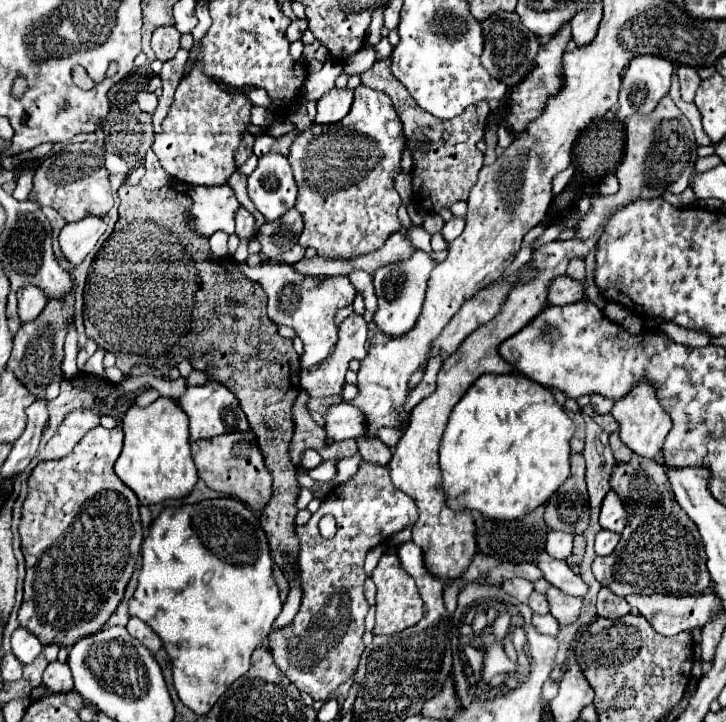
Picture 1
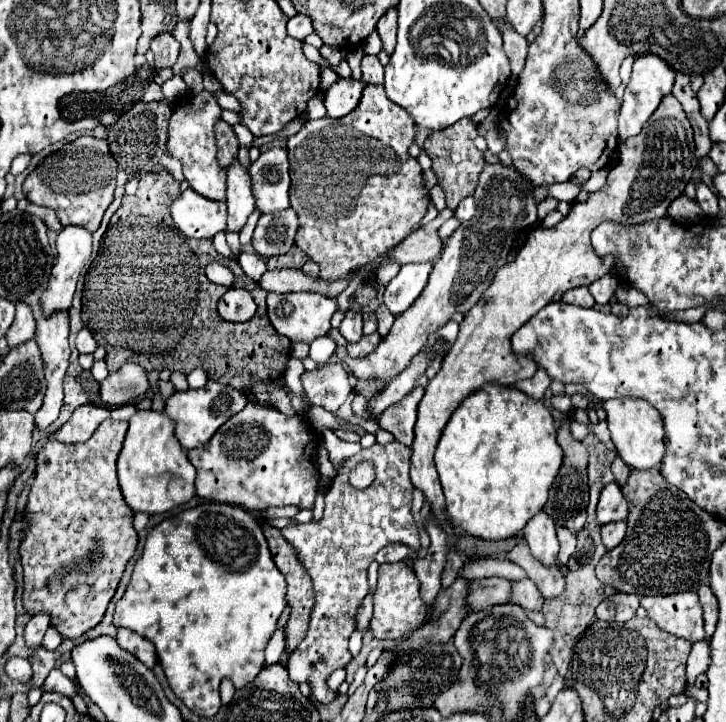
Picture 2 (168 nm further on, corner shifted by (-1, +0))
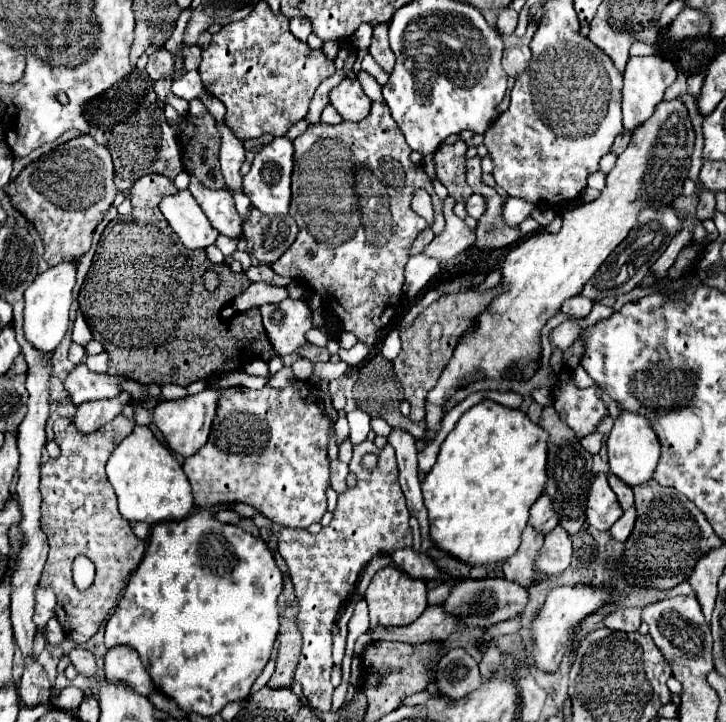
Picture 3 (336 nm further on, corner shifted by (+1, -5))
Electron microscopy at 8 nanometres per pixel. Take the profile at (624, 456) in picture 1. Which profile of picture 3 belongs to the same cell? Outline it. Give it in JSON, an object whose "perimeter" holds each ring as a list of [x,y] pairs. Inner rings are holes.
{"perimeter":[[[608,476],[608,482],[610,482],[610,488],[614,490],[616,498],[618,498],[618,504],[622,506],[622,510],[628,510],[632,504],[634,504],[634,492],[630,486],[626,486],[618,476]]]}

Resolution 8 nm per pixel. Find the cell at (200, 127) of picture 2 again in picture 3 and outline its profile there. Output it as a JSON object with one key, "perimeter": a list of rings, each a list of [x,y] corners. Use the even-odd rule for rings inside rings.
{"perimeter":[[[190,178],[190,188],[200,208],[204,210],[210,224],[224,236],[234,236],[236,240],[242,238],[242,220],[234,208],[232,192],[230,190],[210,190],[198,184],[198,180]]]}

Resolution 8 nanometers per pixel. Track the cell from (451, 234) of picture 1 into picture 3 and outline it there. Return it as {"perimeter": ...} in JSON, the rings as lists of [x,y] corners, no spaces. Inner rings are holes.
{"perimeter":[[[472,194],[472,196],[466,200],[466,210],[468,210],[470,216],[474,216],[474,218],[478,220],[478,218],[486,212],[486,202],[484,202],[484,198],[478,196],[478,194]]]}

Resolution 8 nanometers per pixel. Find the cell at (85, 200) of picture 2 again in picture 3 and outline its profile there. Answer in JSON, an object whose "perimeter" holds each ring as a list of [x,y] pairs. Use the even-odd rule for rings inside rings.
{"perimeter":[[[80,134],[30,162],[18,178],[10,180],[2,190],[10,196],[12,206],[38,230],[48,266],[60,264],[62,260],[78,262],[90,250],[92,234],[118,194],[110,152],[88,134]]]}

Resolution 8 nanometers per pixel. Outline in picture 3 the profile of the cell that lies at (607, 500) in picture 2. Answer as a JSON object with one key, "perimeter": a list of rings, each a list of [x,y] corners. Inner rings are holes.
{"perimeter":[[[596,474],[588,490],[586,502],[586,522],[596,530],[610,530],[612,524],[622,516],[622,508],[608,486],[606,474]]]}

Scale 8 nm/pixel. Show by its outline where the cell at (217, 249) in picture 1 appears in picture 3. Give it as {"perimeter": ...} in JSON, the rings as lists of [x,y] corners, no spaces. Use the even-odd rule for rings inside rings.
{"perimeter":[[[286,298],[278,304],[266,304],[260,314],[266,338],[280,356],[306,344],[304,334],[312,328],[312,314],[304,300]]]}

